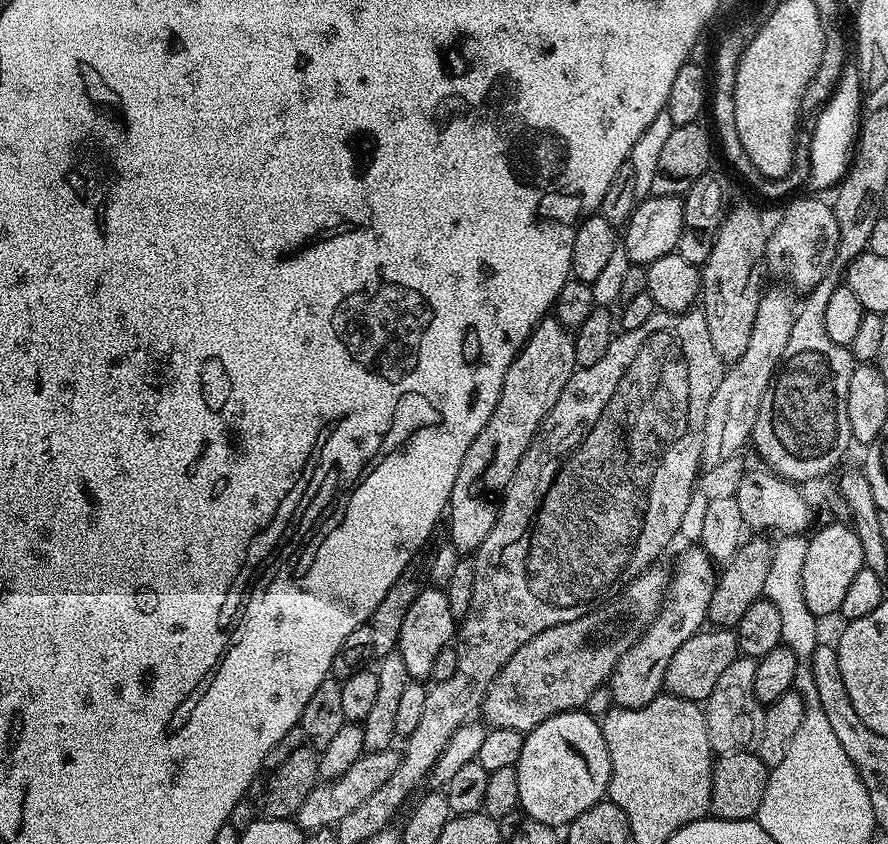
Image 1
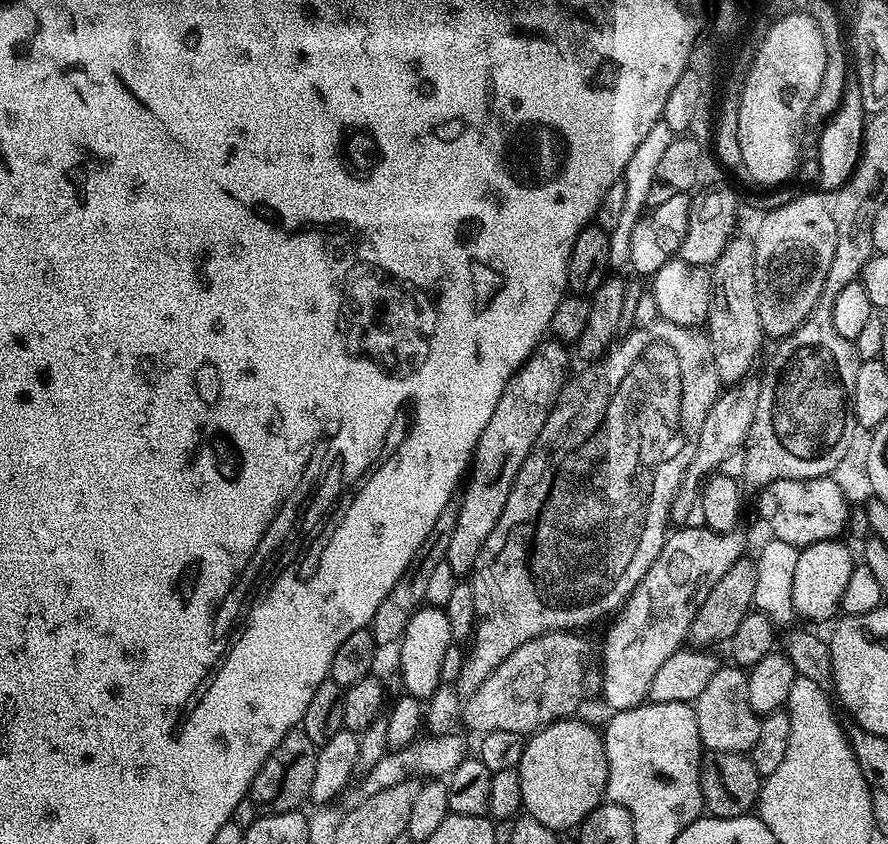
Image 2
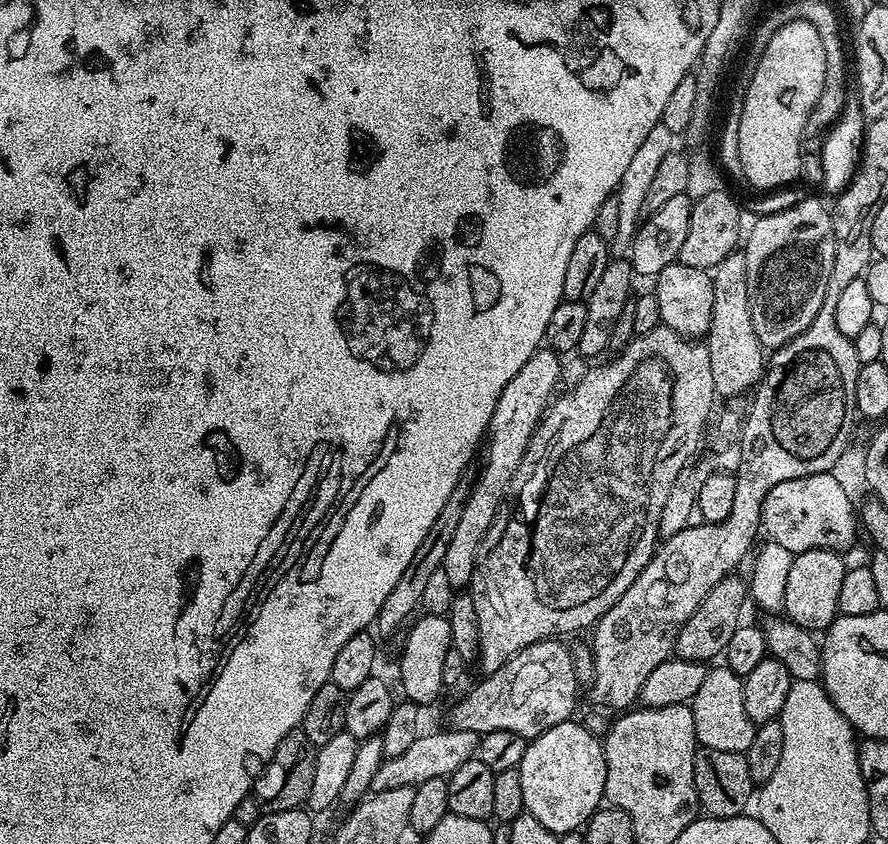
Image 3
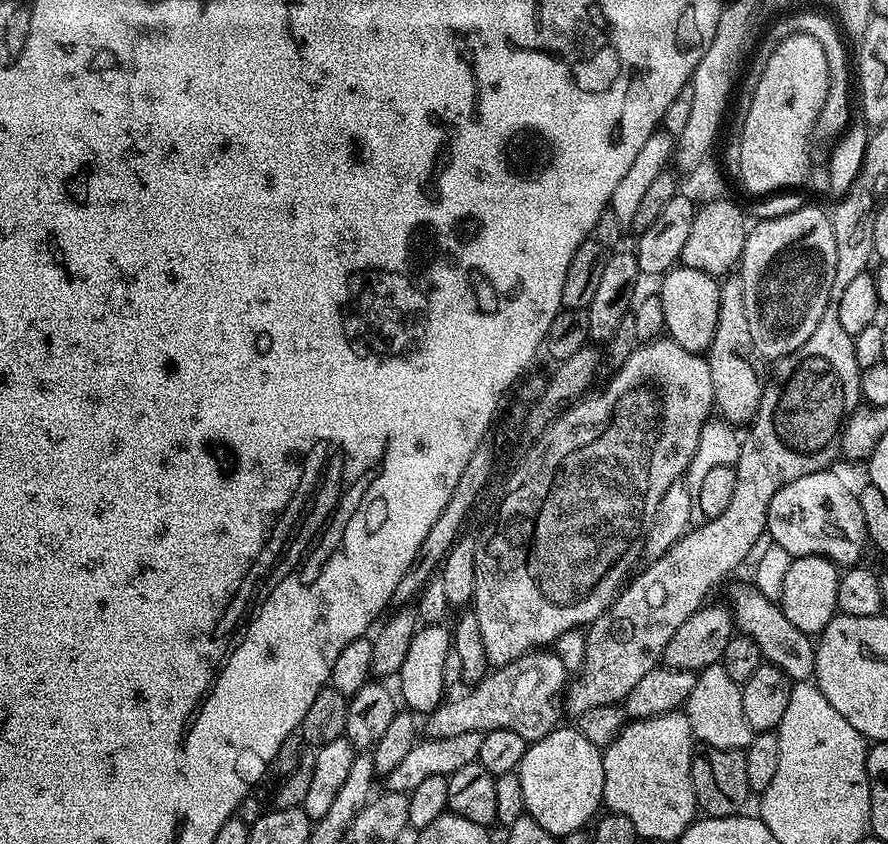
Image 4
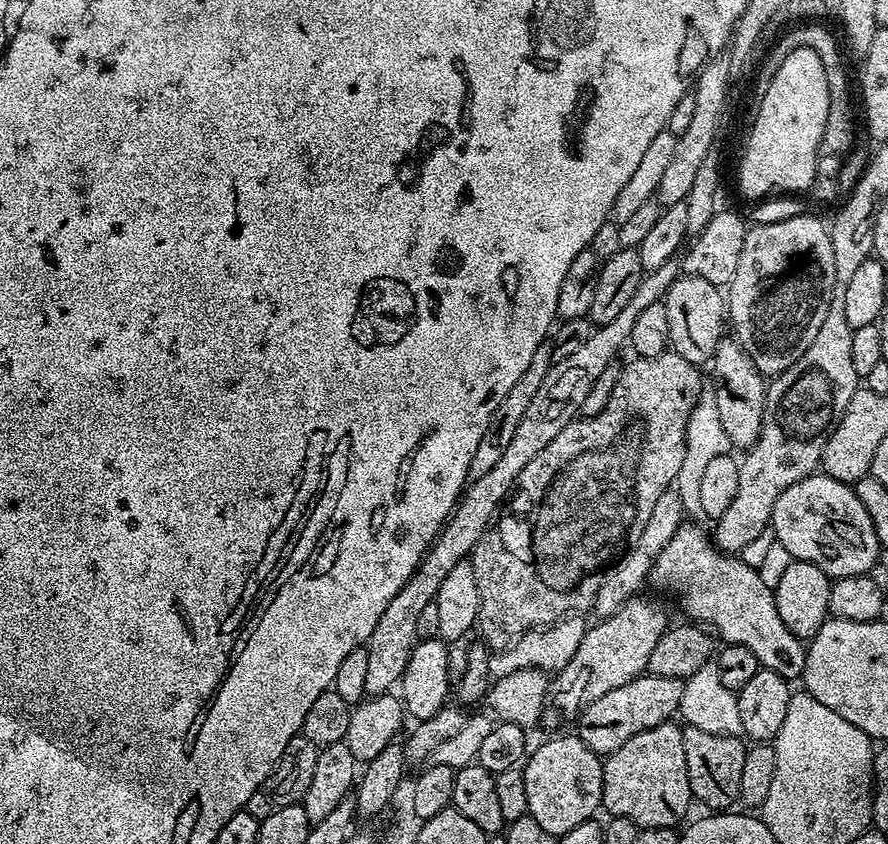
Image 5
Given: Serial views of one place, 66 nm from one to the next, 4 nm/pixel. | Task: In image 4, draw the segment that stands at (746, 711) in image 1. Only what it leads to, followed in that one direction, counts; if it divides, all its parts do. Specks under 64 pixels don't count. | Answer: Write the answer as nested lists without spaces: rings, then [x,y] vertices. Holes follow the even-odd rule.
[[[712,664],[697,675],[694,690],[690,690],[690,698],[683,706],[683,713],[688,717],[693,737],[701,745],[710,748],[743,750],[753,738],[751,726],[746,722],[746,714],[742,714],[741,685],[736,684],[720,664]]]

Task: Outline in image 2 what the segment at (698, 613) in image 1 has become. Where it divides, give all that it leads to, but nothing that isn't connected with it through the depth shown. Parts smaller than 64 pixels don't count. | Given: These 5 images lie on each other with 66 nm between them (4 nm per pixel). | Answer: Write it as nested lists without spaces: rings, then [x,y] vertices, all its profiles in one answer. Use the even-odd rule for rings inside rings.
[[[707,526],[690,527],[681,527],[676,530],[678,532],[673,531],[665,539],[654,566],[650,566],[643,578],[642,587],[633,590],[623,605],[622,618],[617,620],[604,640],[604,700],[612,712],[637,708],[649,699],[654,674],[658,674],[659,668],[666,663],[666,658],[670,658],[670,654],[685,647],[694,618],[702,602],[706,602],[706,594],[710,594],[710,590],[714,590],[718,583],[718,578],[722,578],[722,574],[726,574],[726,570],[730,570],[730,566],[734,566],[734,562],[741,559],[742,552],[738,541],[728,540],[732,538],[717,534]]]

